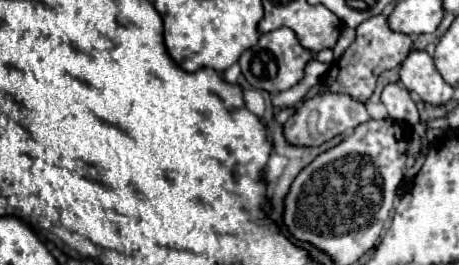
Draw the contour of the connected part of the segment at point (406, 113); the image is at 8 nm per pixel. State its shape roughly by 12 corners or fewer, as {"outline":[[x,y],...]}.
{"outline":[[387,84],[381,102],[403,126],[419,122],[409,90]]}

